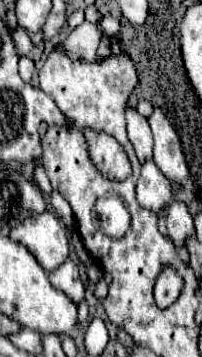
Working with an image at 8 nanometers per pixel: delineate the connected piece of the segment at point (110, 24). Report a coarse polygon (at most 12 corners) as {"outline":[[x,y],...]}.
{"outline":[[113,16],[101,18],[101,28],[109,36],[121,30],[121,20]]}

